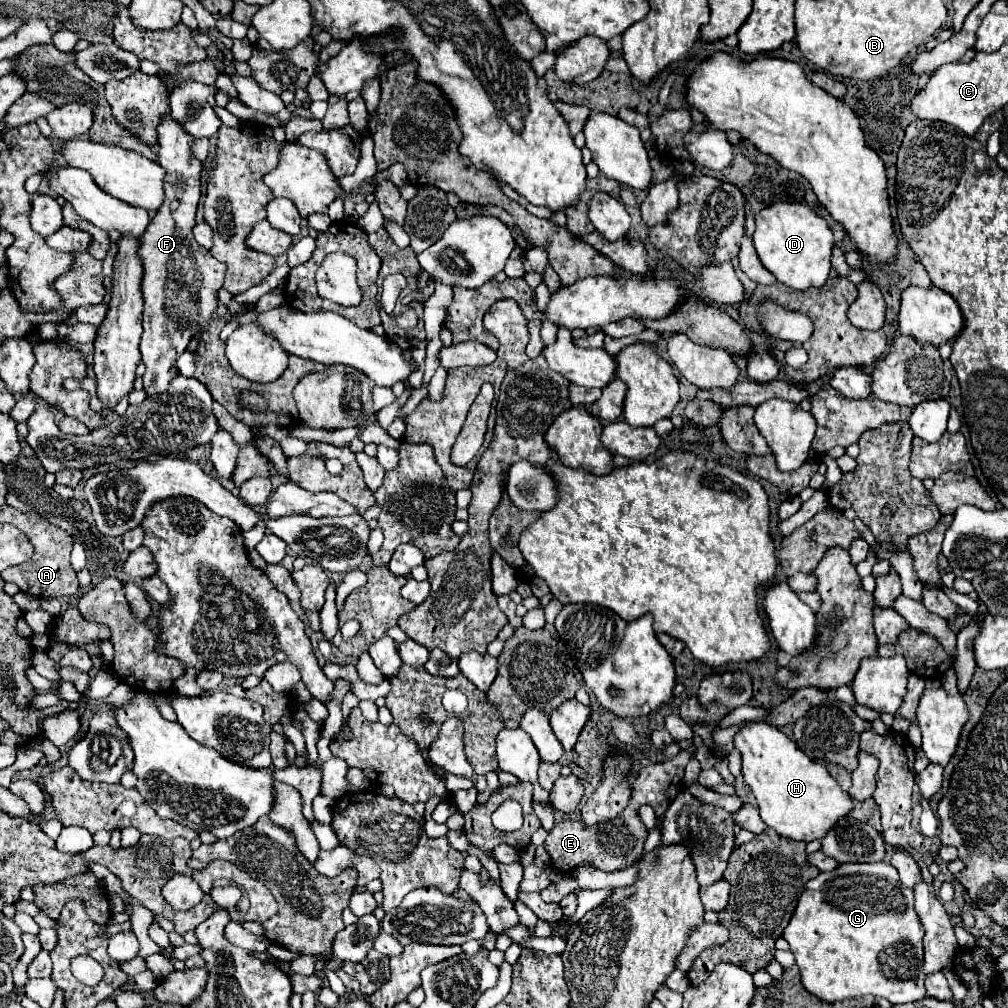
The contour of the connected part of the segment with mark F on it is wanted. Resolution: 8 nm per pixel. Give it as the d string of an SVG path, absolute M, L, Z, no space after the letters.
M170 114L162 116L158 124L158 162L166 168L164 190L166 200L152 218L146 232L140 236L140 258L142 258L142 342L140 354L146 364L144 390L148 396L162 394L170 388L178 376L176 360L188 348L188 344L214 320L218 308L218 290L224 282L226 266L210 256L210 250L202 248L194 236L192 226L196 224L196 210L200 202L200 178L202 162L192 154L194 136L190 136L182 124L174 122Z

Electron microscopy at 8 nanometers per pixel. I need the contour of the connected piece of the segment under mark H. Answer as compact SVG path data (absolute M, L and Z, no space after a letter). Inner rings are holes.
M750 722L740 728L740 732L734 736L734 748L742 756L742 776L744 782L750 786L750 790L756 796L758 810L766 826L774 828L780 836L792 838L792 840L820 840L838 818L848 816L854 808L852 798L842 792L838 782L828 774L828 770L820 764L814 764L796 744L792 738L788 738L780 728L770 728L770 724L764 722Z

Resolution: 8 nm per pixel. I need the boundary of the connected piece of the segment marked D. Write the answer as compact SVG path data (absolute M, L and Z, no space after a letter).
M776 202L776 204L770 204L768 208L764 208L756 214L754 248L758 252L758 258L778 278L778 282L782 282L786 286L792 286L796 290L806 290L806 288L812 288L812 286L820 288L822 284L826 284L828 274L830 274L830 258L832 258L834 246L836 246L836 240L834 240L832 230L828 228L828 222L804 204Z

